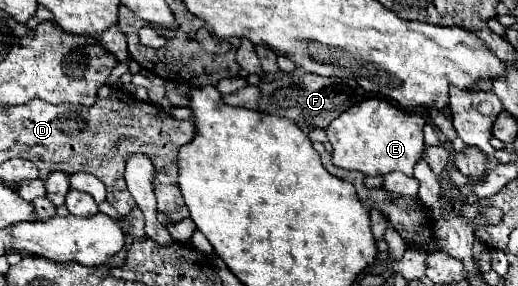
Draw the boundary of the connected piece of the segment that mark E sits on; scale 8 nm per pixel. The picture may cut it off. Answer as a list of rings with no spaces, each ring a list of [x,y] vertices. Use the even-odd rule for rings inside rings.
[[[370,97],[336,117],[326,127],[326,135],[334,147],[332,161],[336,167],[362,171],[364,175],[386,175],[392,171],[412,175],[412,169],[426,147],[422,127],[422,115],[402,111],[386,99]]]

